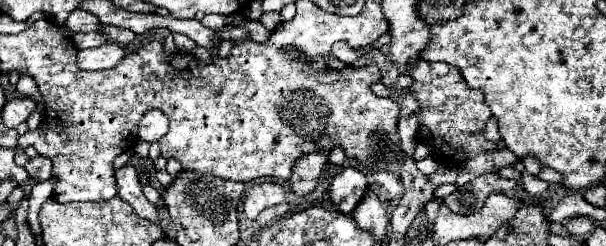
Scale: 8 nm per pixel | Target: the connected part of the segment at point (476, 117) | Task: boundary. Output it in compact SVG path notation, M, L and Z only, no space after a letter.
M418 60L408 68L408 74L414 78L410 90L420 102L422 142L432 146L442 156L450 156L456 148L462 148L468 154L468 158L478 152L496 150L496 144L482 136L484 122L492 116L488 112L488 106L484 104L484 96L480 94L480 90L468 88L454 66Z

